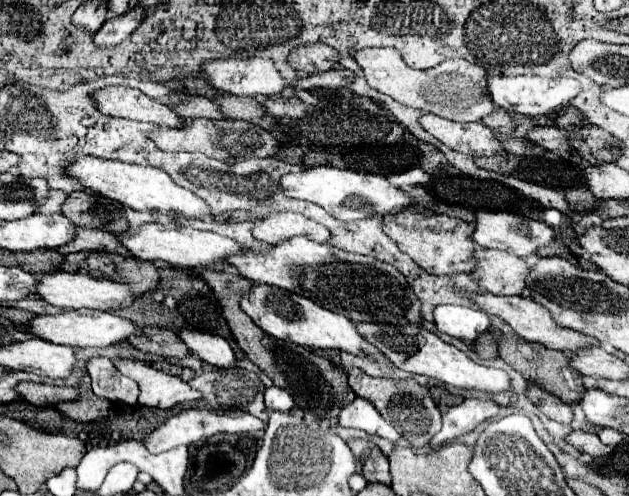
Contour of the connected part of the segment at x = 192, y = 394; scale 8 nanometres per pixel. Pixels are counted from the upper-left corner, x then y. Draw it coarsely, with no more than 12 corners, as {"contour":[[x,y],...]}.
{"contour":[[147,362],[117,368],[139,384],[139,404],[173,408],[201,394]]}

